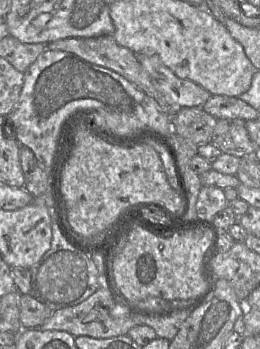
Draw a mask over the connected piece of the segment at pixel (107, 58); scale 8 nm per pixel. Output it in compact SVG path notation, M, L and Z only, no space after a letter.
M113 35L86 38L63 38L47 43L45 45L45 50L60 50L71 52L92 64L113 70L114 72L120 74L128 81L133 83L136 87L145 92L149 97L153 98L162 108L162 110L166 111L170 115L170 117L175 114L178 109L181 109L177 108L169 97L166 97L157 91L149 74L139 62L138 56L128 48L119 45L114 39Z

